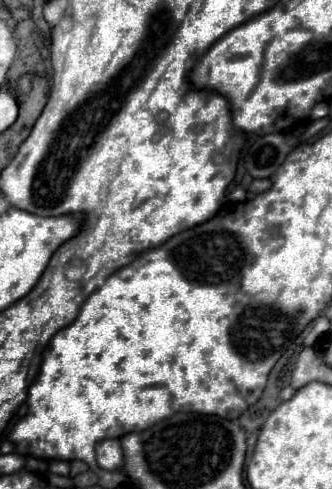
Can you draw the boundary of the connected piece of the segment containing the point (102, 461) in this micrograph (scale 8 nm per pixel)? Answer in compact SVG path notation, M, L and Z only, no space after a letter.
M101 440L95 446L95 454L97 454L97 464L105 470L117 470L123 462L123 450L119 440Z

